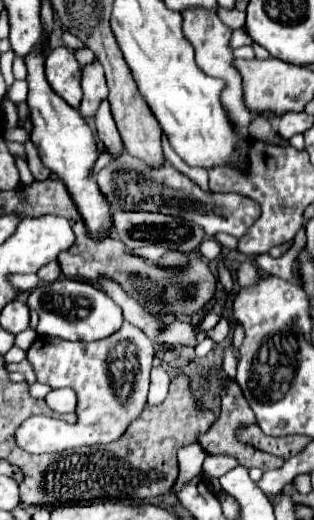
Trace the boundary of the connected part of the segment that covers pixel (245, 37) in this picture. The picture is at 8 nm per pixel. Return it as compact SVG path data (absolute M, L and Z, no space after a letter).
M240 27L240 29L234 29L234 31L232 31L232 41L230 41L230 45L232 45L234 49L238 49L238 47L242 47L242 45L252 45L252 39L250 39L250 35L244 31L244 27Z

